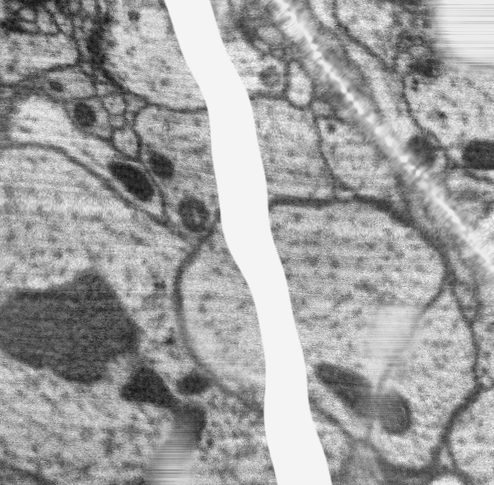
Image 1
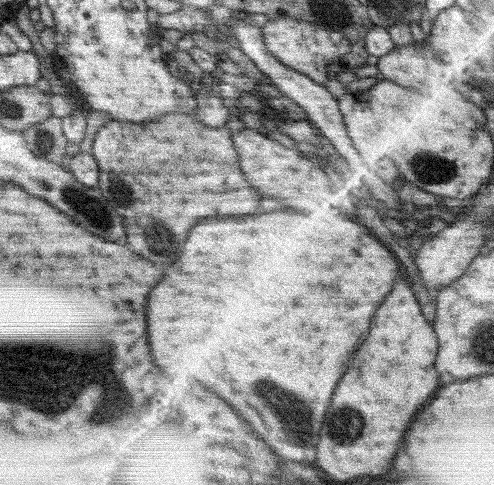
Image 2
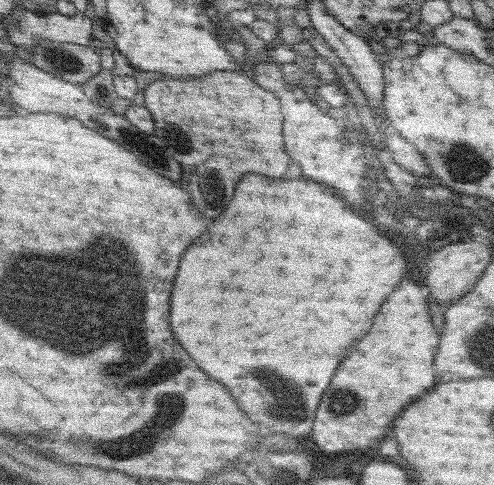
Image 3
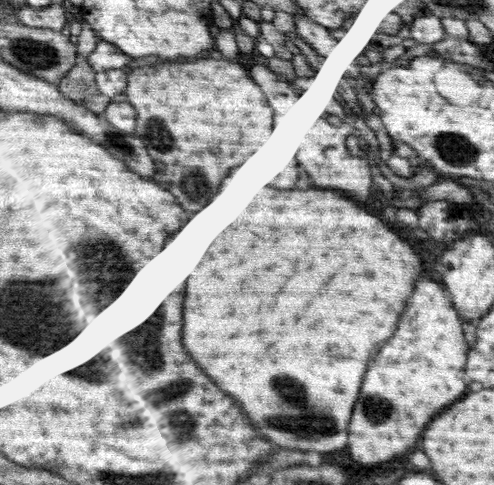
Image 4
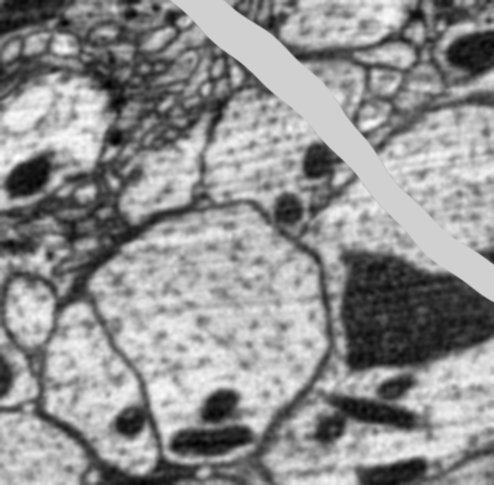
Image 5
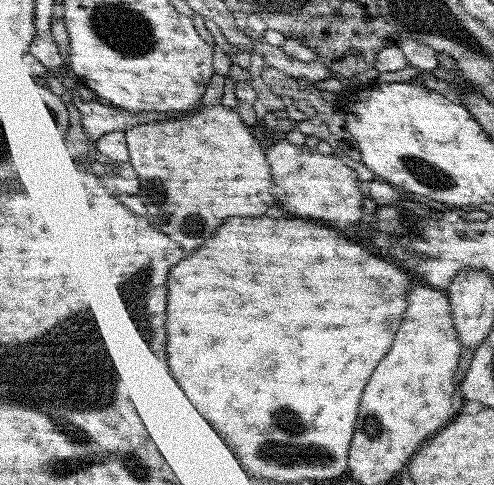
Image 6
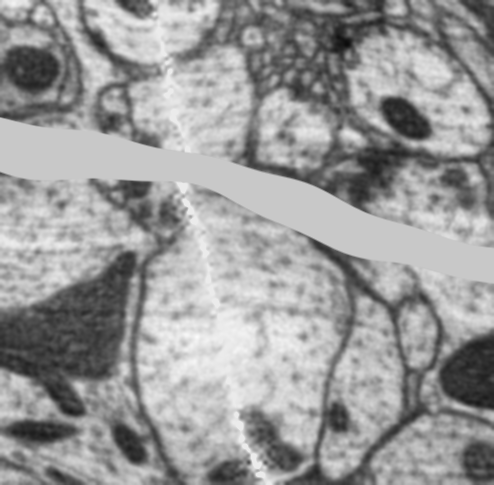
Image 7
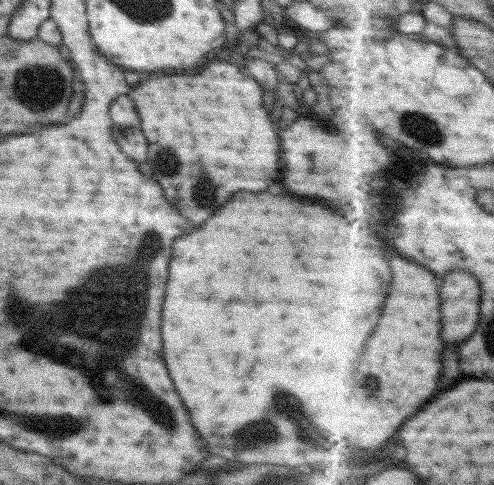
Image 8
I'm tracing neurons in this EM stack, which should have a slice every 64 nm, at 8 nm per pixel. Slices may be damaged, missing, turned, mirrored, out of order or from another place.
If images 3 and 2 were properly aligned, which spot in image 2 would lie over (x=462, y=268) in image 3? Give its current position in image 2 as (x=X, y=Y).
(x=445, y=264)

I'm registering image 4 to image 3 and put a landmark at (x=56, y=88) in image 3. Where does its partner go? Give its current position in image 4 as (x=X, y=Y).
(x=31, y=86)

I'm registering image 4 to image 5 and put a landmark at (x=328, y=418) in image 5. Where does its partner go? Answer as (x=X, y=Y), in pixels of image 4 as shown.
(x=178, y=408)

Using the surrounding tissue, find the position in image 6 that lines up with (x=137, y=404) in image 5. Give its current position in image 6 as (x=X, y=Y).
(x=366, y=414)

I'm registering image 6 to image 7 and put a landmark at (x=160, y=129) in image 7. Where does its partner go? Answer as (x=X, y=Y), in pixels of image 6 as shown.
(x=160, y=173)

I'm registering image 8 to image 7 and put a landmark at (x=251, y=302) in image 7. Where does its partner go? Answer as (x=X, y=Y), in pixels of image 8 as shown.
(x=289, y=302)

